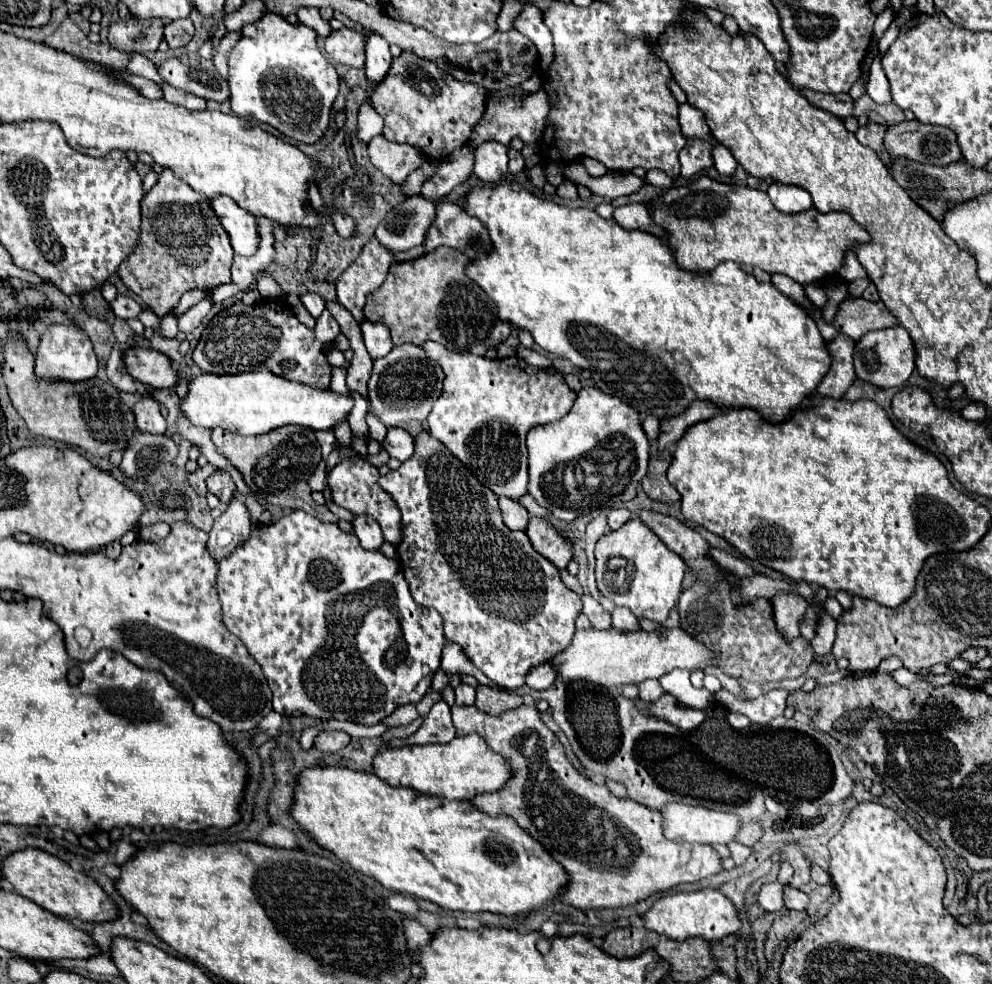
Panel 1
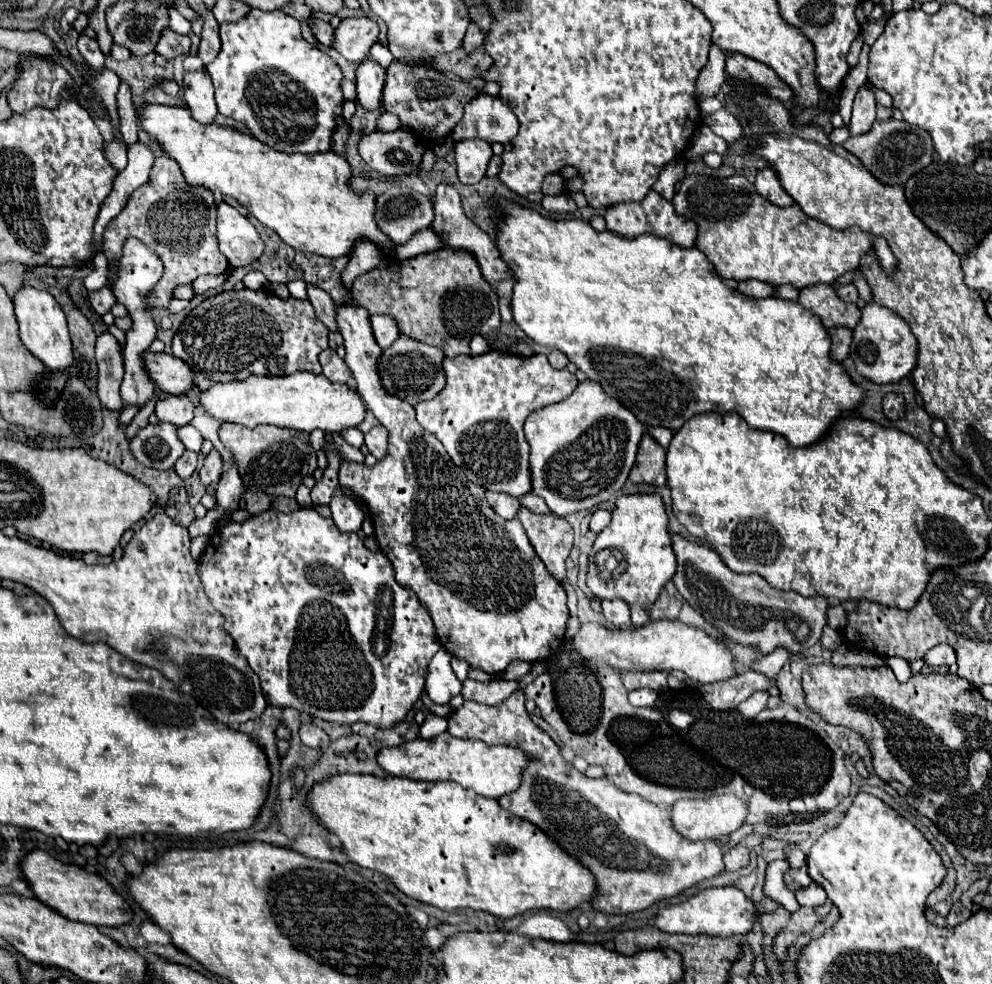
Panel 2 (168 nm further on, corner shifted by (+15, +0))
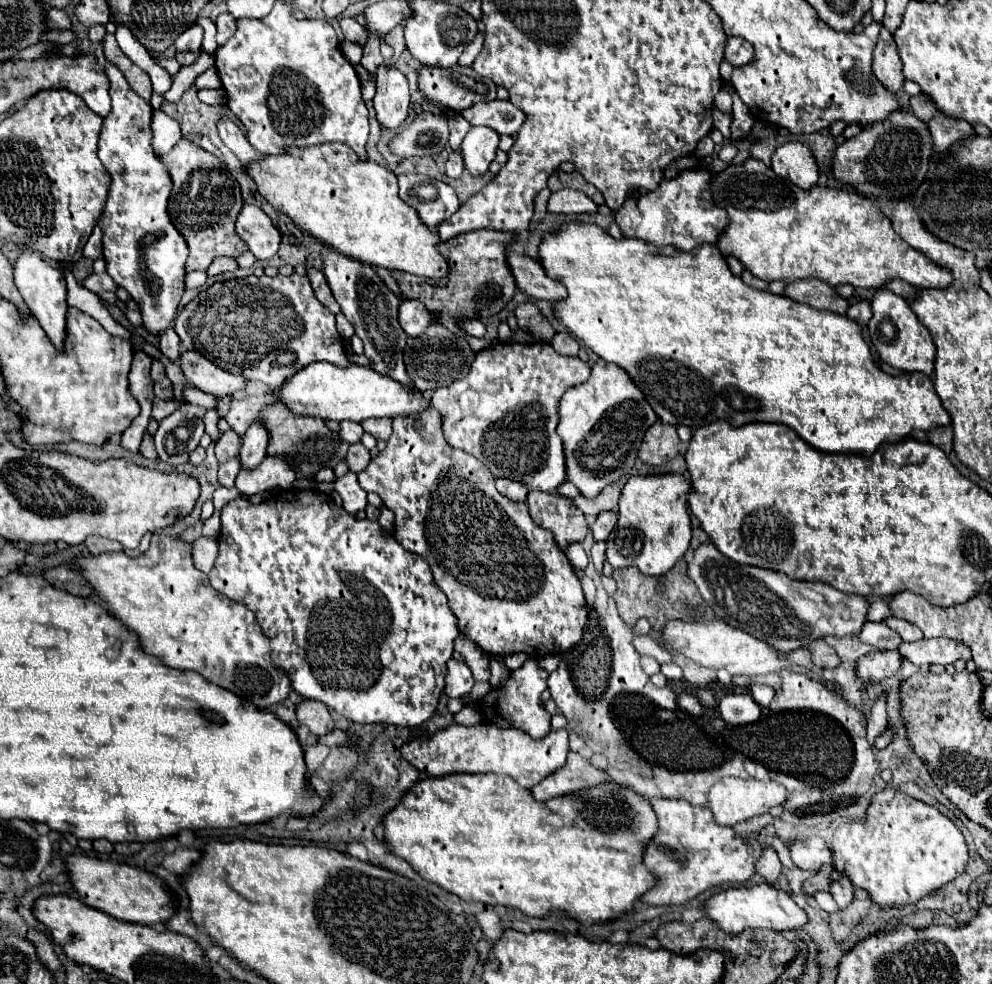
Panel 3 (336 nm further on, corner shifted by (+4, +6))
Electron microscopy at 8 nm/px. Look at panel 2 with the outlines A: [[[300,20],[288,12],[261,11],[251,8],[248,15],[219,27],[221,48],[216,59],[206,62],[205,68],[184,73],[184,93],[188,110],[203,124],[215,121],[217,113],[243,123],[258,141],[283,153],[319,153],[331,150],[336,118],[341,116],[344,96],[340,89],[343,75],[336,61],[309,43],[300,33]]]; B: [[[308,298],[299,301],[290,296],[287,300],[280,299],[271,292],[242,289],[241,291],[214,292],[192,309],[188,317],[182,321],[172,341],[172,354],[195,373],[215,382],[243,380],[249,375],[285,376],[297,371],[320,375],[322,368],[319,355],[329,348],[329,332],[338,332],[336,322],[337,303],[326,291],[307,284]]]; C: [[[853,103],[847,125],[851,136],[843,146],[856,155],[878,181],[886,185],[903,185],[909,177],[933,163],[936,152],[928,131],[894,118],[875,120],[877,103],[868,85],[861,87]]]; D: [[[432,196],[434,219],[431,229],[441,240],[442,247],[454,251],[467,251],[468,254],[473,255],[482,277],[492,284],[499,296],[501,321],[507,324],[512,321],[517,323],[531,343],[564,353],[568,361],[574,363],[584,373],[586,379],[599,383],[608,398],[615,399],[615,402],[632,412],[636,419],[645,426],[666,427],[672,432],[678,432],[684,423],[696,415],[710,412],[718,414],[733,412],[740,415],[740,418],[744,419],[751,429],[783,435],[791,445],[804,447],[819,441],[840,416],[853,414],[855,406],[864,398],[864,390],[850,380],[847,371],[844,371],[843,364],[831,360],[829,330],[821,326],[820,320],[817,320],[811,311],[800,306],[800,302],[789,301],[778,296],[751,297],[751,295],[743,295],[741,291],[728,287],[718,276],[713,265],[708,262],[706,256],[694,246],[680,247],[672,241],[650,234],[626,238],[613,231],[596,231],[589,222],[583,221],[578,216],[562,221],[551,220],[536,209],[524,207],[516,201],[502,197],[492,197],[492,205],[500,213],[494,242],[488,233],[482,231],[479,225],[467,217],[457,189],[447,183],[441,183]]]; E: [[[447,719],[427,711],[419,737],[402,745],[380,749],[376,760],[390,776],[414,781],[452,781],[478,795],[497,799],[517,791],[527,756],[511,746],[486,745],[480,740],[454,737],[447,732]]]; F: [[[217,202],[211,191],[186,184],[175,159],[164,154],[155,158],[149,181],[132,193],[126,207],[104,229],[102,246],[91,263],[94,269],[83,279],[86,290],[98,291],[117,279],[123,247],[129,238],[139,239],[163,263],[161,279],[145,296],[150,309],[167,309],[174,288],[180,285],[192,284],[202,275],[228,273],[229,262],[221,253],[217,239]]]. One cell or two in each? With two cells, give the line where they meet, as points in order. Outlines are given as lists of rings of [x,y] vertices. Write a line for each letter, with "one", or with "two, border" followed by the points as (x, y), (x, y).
A: two, border (205, 67), (214, 87), (214, 100), (218, 112)
B: two, border (307, 299), (315, 314), (329, 331)
C: two, border (875, 120), (866, 132), (851, 136)
D: two, border (495, 242), (499, 257), (512, 276), (508, 309), (513, 320)
E: two, border (446, 732), (428, 739), (419, 737)
F: two, border (98, 250), (106, 260), (106, 278), (109, 281)

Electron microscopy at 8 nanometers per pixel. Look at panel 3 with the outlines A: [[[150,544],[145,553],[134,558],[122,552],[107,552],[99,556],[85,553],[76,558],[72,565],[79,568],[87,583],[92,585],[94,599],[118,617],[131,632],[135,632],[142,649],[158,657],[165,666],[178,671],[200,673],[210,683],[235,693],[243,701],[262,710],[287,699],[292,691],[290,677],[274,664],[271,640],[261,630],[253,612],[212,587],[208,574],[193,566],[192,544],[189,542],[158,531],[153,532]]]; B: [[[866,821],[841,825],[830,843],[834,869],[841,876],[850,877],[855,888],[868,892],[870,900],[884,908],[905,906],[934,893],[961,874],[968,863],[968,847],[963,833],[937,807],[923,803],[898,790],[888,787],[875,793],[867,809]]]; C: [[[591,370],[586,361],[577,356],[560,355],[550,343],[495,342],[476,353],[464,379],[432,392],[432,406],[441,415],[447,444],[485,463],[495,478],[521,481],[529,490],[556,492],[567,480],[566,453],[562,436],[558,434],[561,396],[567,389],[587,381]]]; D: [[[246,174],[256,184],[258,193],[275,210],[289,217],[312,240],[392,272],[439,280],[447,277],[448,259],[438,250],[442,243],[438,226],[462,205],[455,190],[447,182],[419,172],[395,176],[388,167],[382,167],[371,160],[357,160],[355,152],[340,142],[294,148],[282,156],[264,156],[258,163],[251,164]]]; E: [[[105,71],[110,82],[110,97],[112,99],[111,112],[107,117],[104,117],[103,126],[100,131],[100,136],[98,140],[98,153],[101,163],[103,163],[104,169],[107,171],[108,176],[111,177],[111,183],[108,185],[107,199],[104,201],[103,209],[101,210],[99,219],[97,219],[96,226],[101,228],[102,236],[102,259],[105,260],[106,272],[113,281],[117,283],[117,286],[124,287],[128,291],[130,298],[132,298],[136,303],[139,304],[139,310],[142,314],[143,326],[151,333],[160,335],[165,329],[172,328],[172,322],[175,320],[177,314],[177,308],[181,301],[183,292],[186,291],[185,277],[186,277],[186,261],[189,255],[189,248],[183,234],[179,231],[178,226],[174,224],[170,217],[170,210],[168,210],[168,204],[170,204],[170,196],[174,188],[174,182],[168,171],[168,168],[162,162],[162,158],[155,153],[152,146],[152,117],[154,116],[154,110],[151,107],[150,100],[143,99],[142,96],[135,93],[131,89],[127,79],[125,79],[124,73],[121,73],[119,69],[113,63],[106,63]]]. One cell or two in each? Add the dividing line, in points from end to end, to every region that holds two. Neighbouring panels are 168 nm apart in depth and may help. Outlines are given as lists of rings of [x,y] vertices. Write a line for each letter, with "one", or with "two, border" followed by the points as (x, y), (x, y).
A: one
B: one
C: one
D: two, border (398, 176), (398, 194), (416, 210), (418, 217), (429, 228), (437, 230)
E: one

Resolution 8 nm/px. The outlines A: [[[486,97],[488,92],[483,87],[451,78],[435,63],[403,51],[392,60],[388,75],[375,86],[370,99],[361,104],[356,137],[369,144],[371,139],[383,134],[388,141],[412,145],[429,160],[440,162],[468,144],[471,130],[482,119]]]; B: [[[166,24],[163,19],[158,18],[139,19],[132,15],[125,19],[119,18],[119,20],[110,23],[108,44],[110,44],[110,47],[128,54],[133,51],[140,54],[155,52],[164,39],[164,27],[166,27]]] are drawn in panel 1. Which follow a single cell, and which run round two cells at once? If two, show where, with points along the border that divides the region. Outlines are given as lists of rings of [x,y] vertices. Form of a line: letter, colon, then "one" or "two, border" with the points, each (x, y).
A: two, border (368, 100), (368, 103), (383, 120), (382, 133)
B: one

